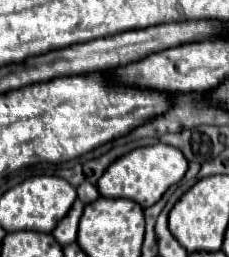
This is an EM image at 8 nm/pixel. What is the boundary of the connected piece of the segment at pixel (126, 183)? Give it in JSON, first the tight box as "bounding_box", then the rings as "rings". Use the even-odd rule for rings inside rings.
{"bounding_box":[98,143,188,207],"rings":[[[164,143],[140,147],[116,159],[104,171],[104,175],[98,181],[98,191],[102,197],[114,197],[114,199],[124,197],[136,201],[140,207],[150,207],[164,195],[164,191],[170,185],[178,183],[184,177],[186,169],[188,169],[188,161],[184,161],[184,153],[180,153],[180,149],[172,149],[170,145]]]}

